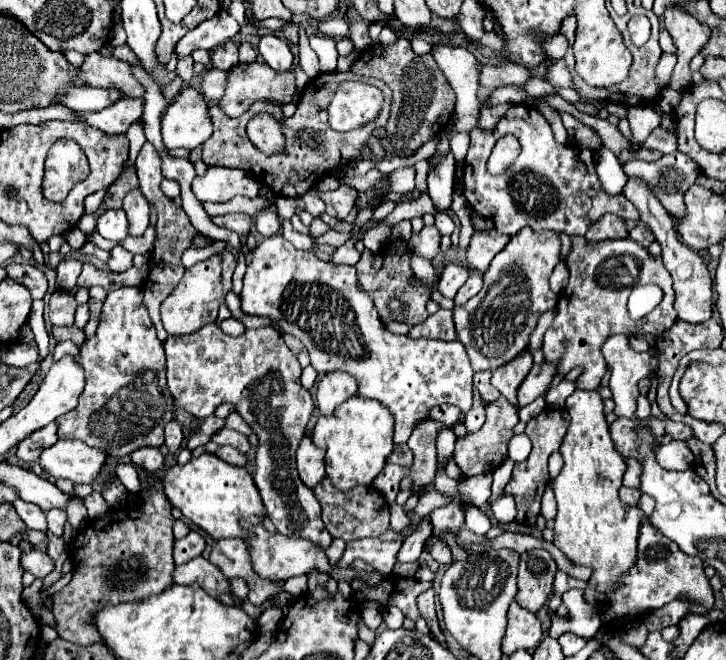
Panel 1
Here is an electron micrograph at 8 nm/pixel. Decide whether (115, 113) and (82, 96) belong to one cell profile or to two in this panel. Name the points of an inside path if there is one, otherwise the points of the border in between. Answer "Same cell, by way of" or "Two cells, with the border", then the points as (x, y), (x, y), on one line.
Two cells, with the border (76, 112), (99, 112), (101, 109), (107, 107), (107, 105), (117, 102), (123, 95)

